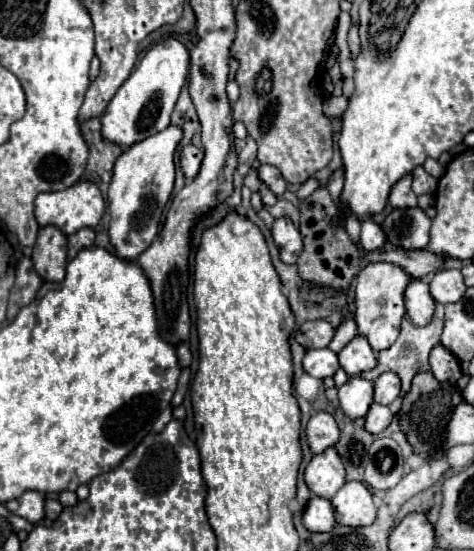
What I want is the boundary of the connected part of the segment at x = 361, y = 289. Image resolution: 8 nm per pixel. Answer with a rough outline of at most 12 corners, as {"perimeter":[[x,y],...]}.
{"perimeter":[[386,262],[356,278],[354,322],[376,352],[398,338],[410,278]]}

